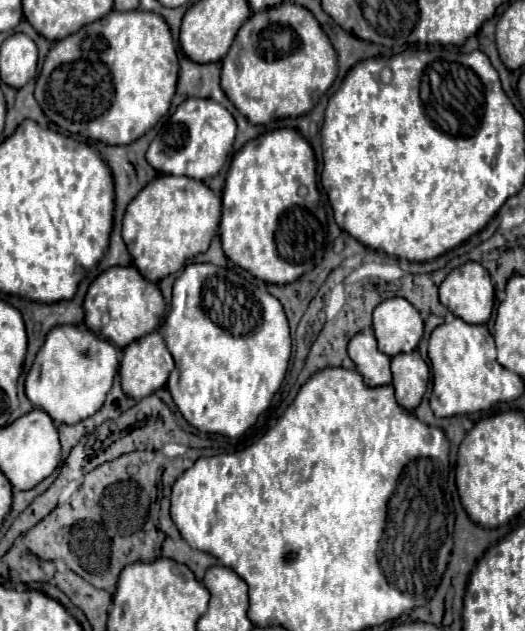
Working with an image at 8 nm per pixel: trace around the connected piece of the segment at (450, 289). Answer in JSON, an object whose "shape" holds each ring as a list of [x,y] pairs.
{"shape":[[[467,262],[455,268],[439,286],[439,300],[465,322],[485,324],[495,304],[489,272],[477,262]]]}

